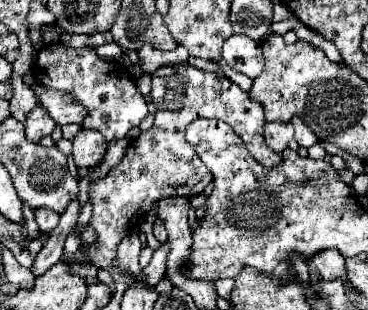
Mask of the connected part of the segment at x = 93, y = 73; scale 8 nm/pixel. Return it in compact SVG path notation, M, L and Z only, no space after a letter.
M61 43L45 45L37 53L35 73L39 73L39 83L51 89L67 91L75 99L79 99L87 109L89 115L83 123L85 129L101 131L107 143L123 139L131 127L137 127L141 119L149 113L143 95L139 93L135 81L127 71L115 71L115 63L101 59L95 49L73 49Z

